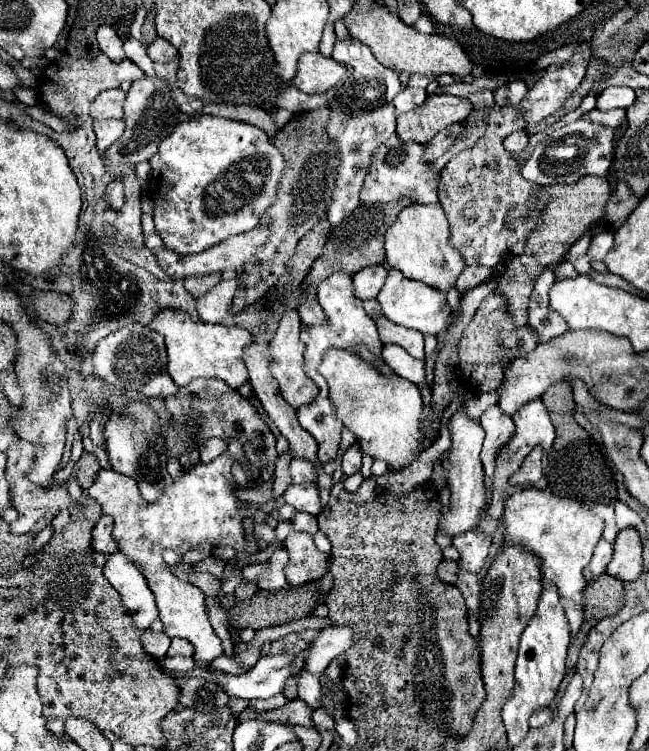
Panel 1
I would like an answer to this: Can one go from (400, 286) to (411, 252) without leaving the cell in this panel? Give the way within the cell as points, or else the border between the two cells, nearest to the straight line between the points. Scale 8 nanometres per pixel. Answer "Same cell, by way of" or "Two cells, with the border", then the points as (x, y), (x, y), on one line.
Two cells, with the border (389, 267), (399, 269), (404, 274), (404, 277), (431, 285), (433, 288), (438, 289), (438, 291), (446, 294)

